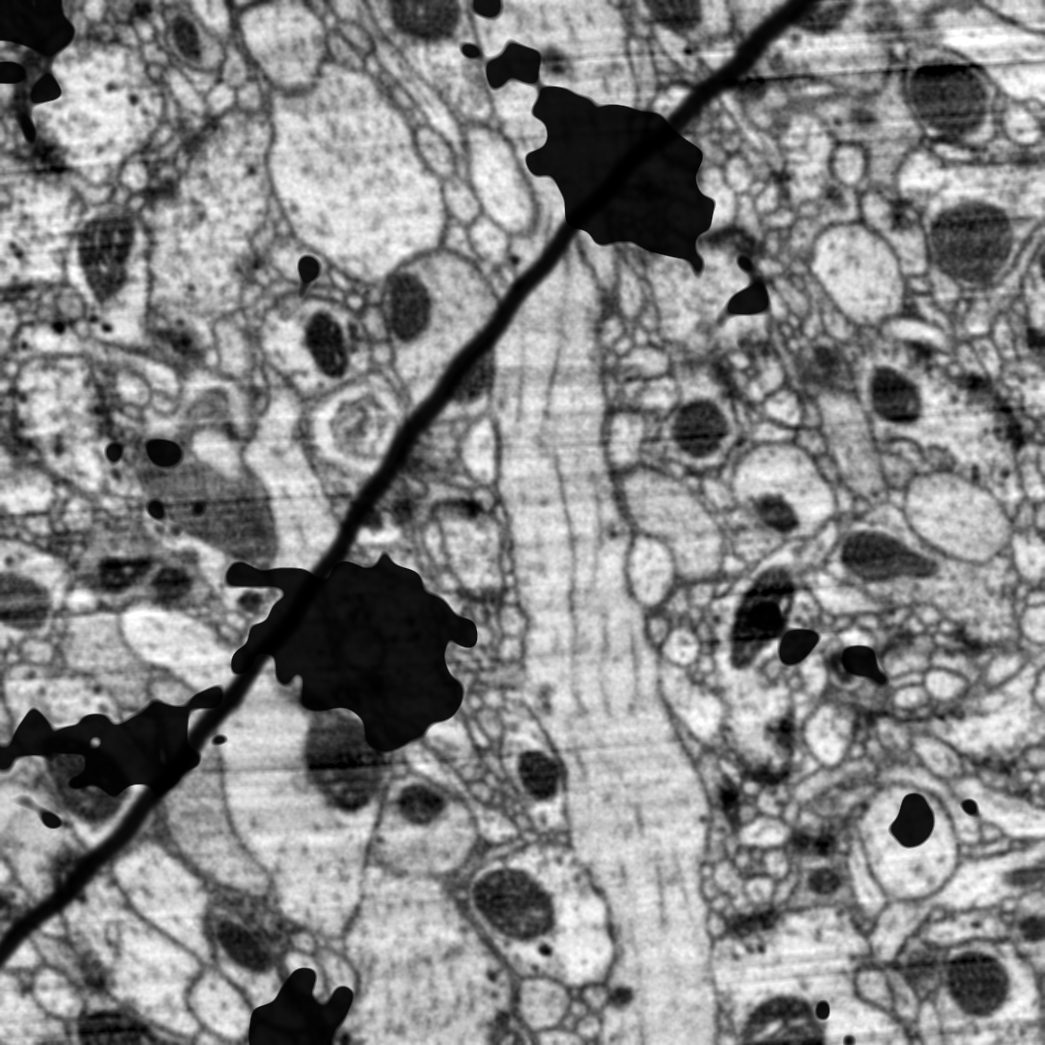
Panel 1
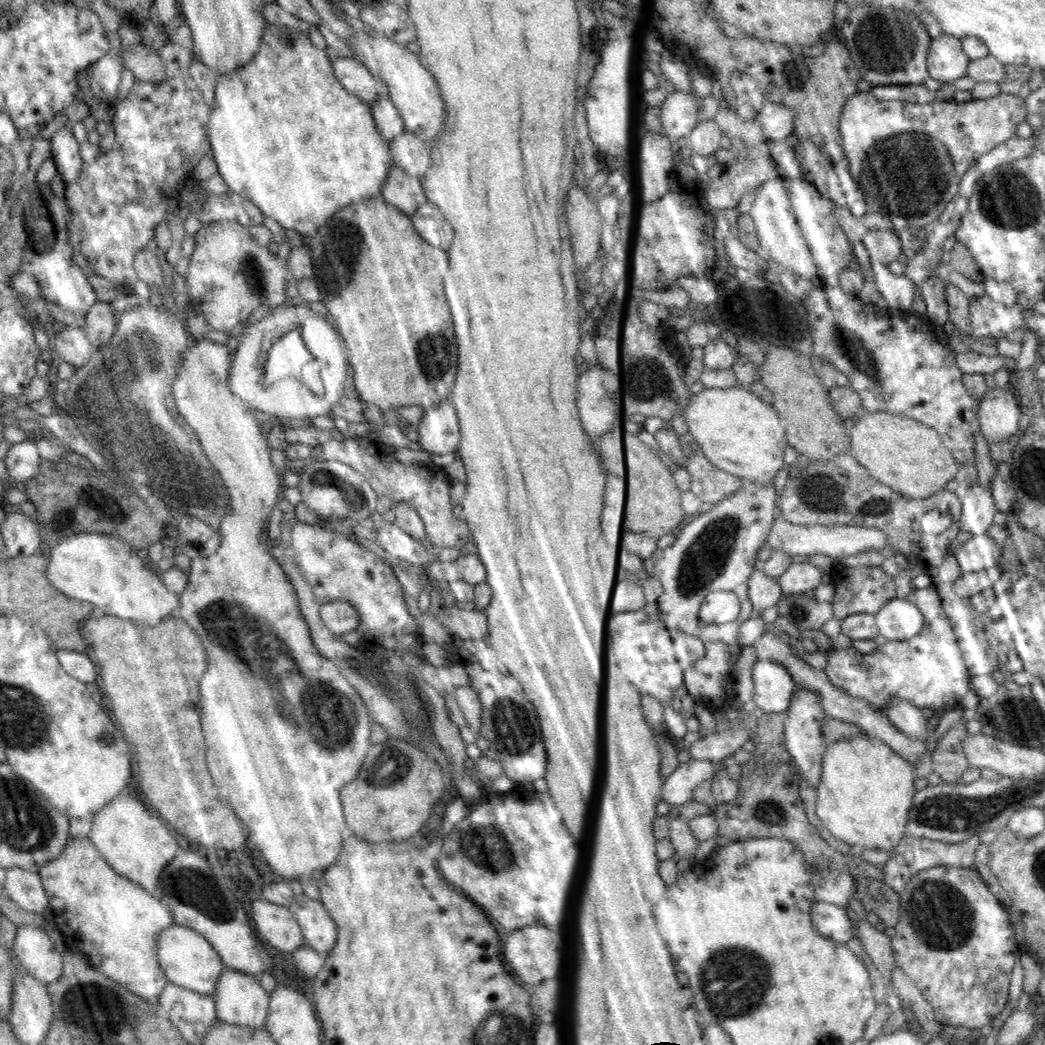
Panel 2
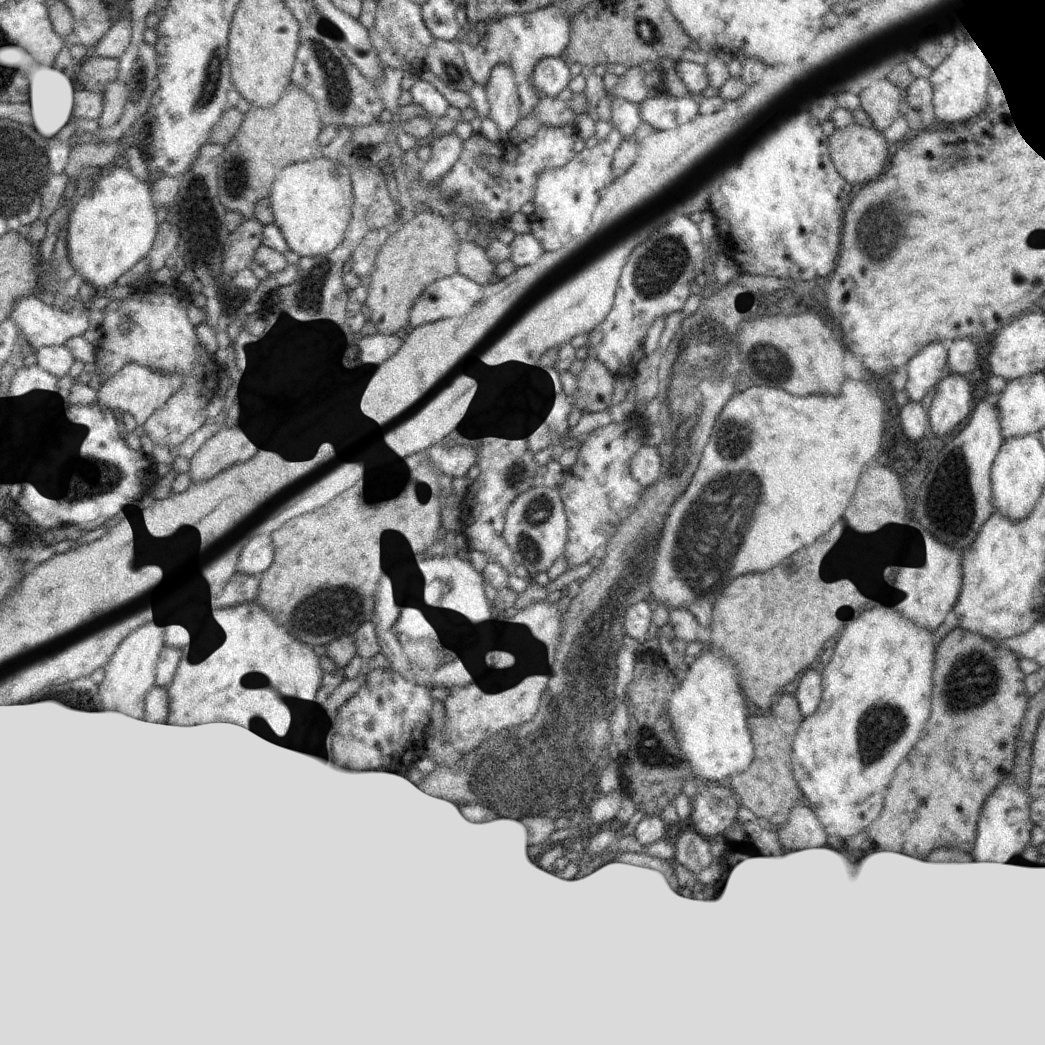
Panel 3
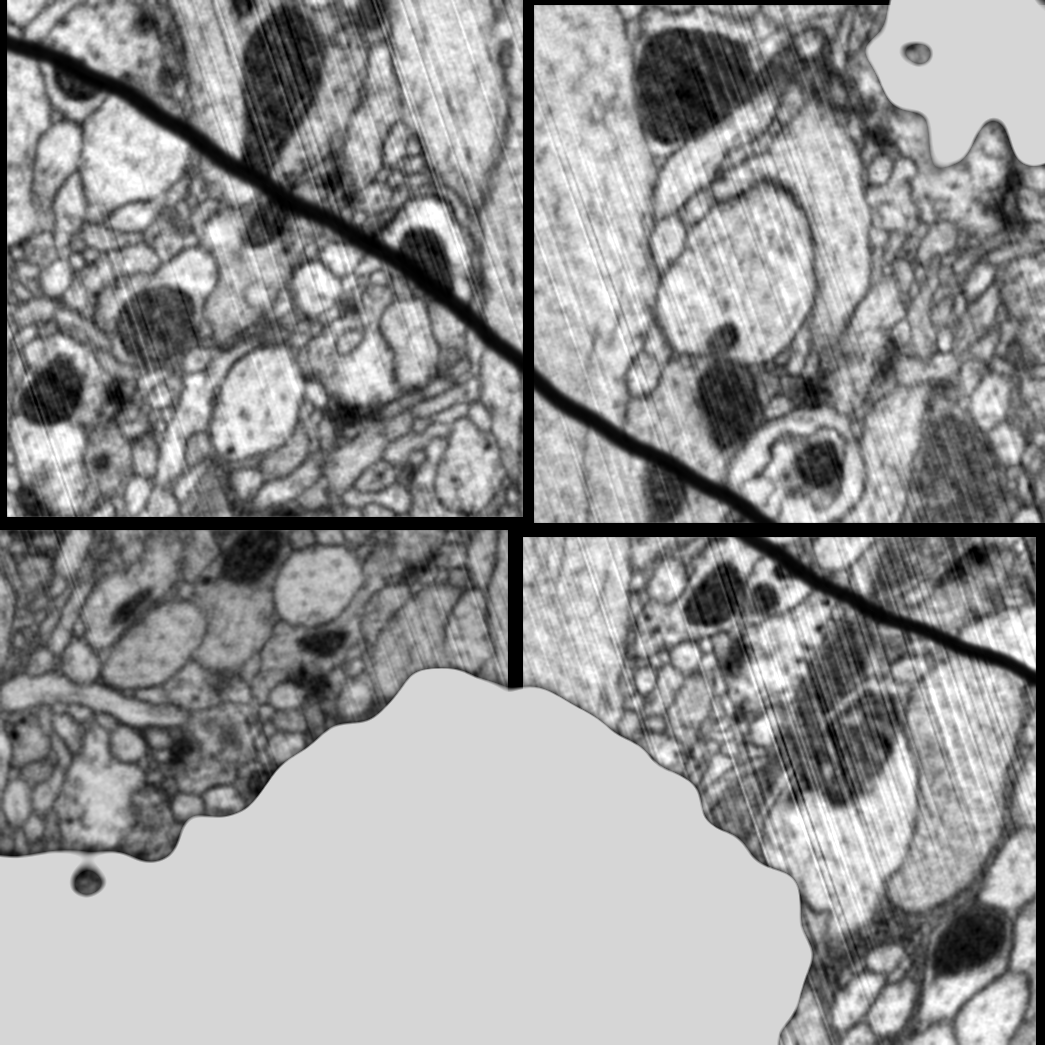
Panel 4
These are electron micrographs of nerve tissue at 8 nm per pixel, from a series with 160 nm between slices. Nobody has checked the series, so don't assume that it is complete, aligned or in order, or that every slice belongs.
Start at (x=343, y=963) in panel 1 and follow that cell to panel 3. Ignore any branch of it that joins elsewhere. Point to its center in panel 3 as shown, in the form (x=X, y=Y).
(x=925, y=369)

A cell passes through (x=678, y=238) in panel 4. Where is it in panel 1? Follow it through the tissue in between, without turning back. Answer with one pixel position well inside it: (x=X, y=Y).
(x=489, y=242)

